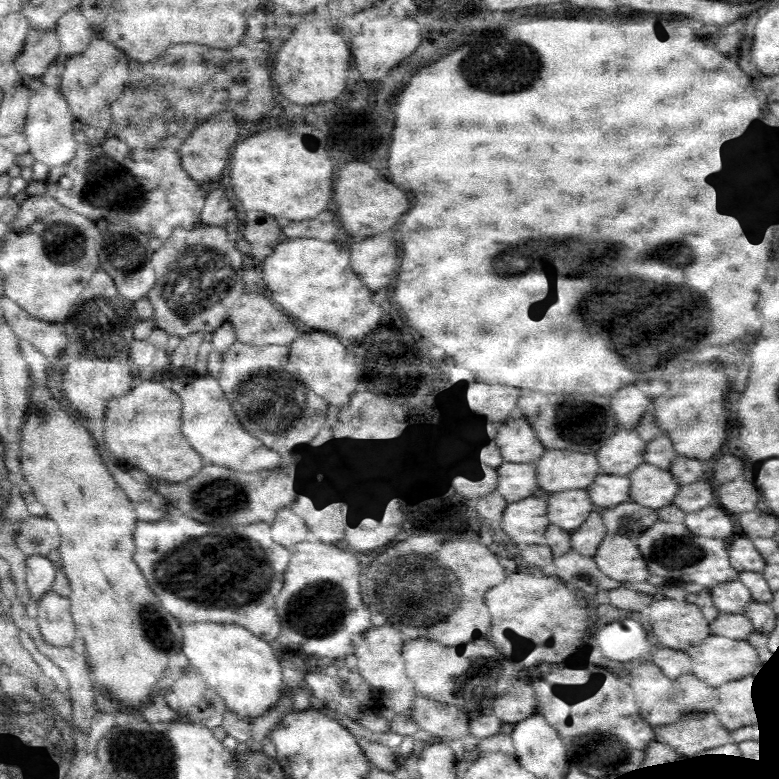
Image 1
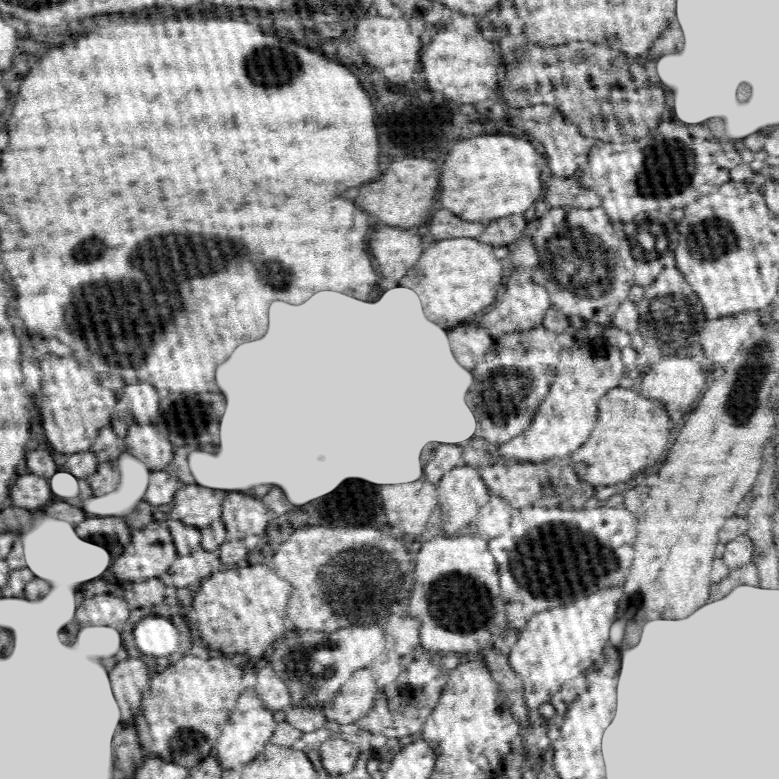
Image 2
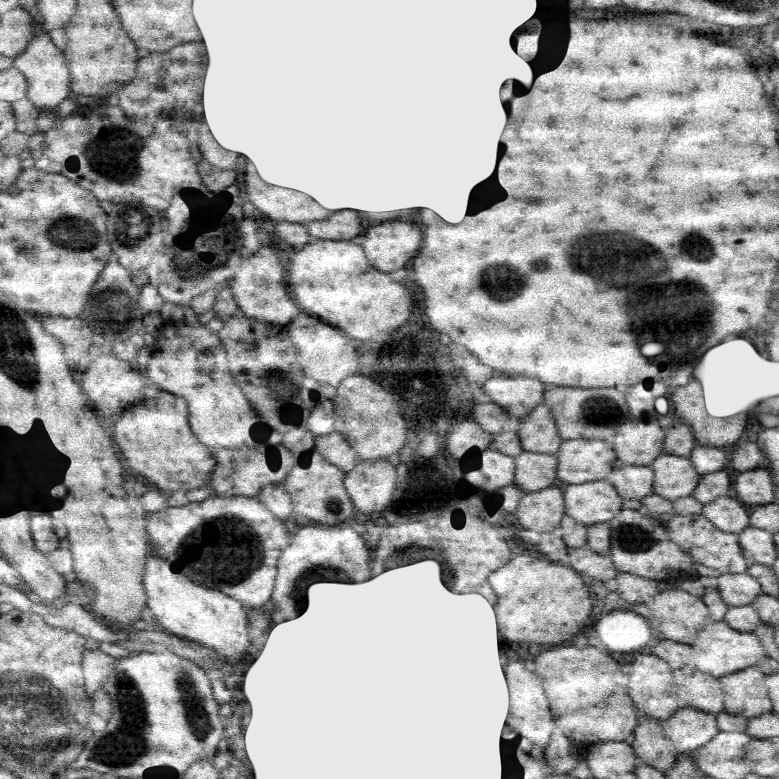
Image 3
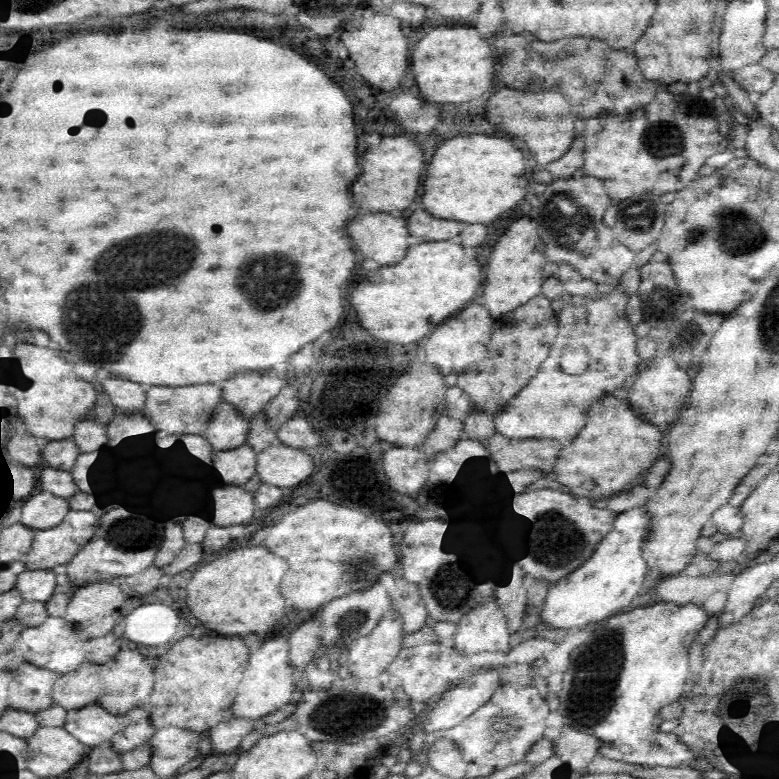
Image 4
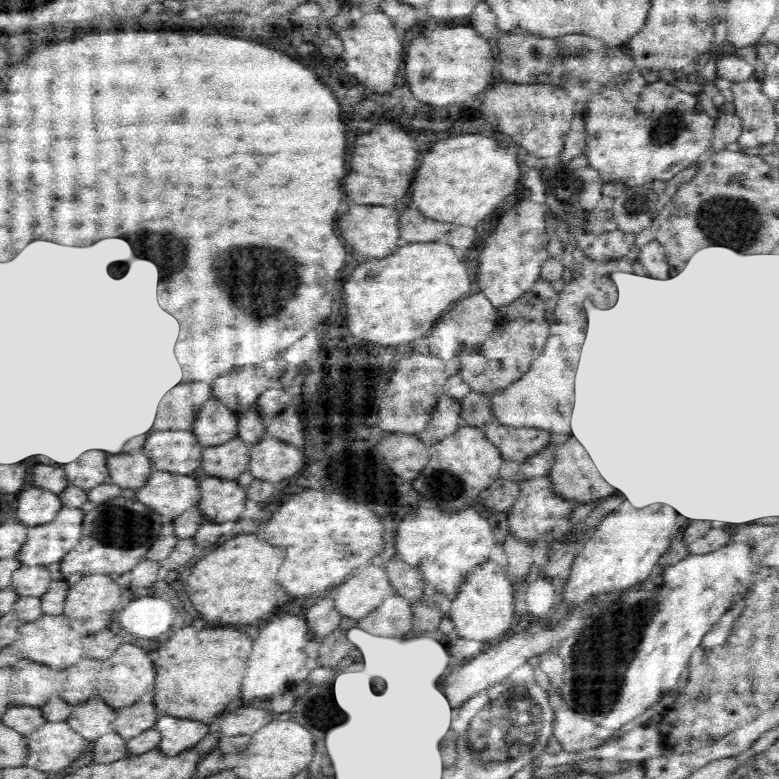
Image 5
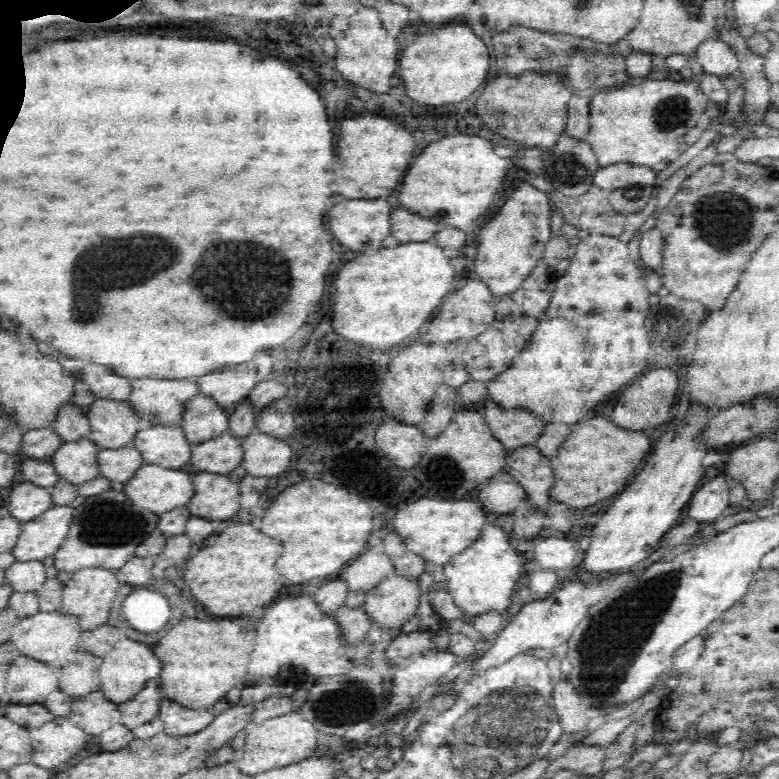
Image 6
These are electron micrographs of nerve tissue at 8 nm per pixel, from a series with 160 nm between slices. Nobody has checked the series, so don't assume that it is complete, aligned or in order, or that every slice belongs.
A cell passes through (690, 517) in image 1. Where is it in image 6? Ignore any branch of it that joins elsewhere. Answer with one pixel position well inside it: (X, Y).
(27, 500)

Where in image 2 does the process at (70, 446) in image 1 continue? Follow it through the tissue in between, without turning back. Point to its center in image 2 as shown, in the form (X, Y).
(715, 462)

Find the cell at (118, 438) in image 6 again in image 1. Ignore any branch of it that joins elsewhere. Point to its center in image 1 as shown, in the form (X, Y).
(624, 451)

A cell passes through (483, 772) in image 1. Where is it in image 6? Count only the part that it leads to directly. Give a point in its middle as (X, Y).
(270, 745)

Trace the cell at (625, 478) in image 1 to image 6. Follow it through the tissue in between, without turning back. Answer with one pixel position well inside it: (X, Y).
(118, 464)

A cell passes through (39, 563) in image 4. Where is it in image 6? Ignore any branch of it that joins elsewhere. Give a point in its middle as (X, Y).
(39, 538)

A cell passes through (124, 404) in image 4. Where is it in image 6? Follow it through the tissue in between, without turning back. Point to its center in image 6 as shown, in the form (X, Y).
(103, 384)

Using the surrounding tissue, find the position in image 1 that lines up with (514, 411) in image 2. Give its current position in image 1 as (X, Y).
(264, 411)

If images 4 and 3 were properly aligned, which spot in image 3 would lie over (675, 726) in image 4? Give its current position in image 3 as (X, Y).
(103, 726)

